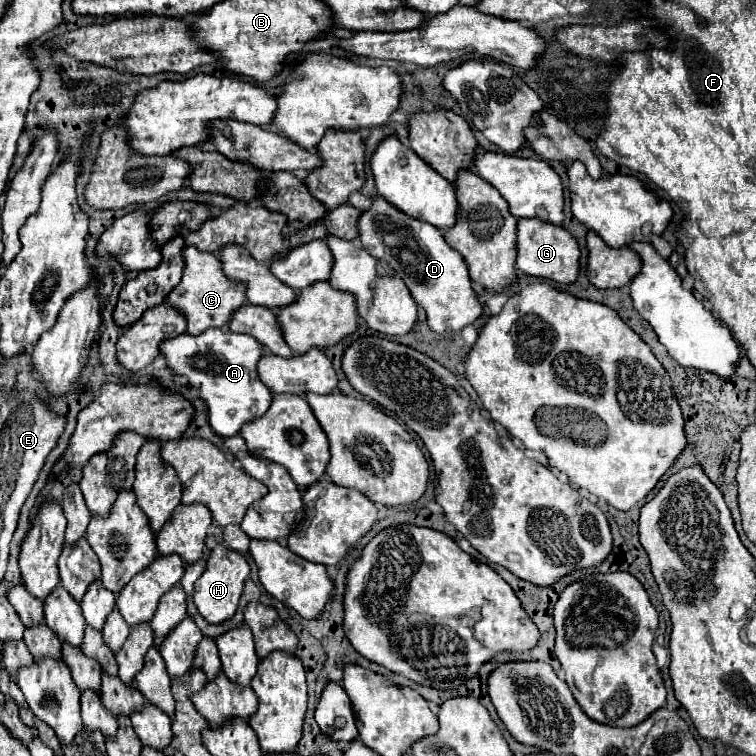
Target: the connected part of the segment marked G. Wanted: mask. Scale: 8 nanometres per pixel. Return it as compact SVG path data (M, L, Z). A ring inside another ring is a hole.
M518 219L518 239L516 239L516 267L524 275L544 277L558 283L572 283L578 275L580 249L576 239L560 225L550 225L538 219Z

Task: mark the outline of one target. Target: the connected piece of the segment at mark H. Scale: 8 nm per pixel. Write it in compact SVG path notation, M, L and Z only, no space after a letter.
M220 545L212 549L204 575L194 583L194 603L208 623L220 625L228 621L230 617L234 617L248 573L250 573L250 565L246 563L242 555L234 553L232 549L220 547Z

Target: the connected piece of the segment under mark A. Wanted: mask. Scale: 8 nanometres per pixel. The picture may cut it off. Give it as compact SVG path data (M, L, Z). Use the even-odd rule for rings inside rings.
M206 329L202 335L196 335L196 337L182 333L178 337L164 339L160 343L160 355L166 359L166 365L174 375L184 375L188 379L188 385L200 391L200 399L208 407L208 421L214 433L218 433L220 437L238 435L244 423L256 417L262 417L270 407L272 393L270 389L266 389L266 385L262 385L262 381L258 381L258 373L256 373L256 363L258 363L258 357L264 355L264 349L250 335L240 335L240 333L222 331L222 329Z

